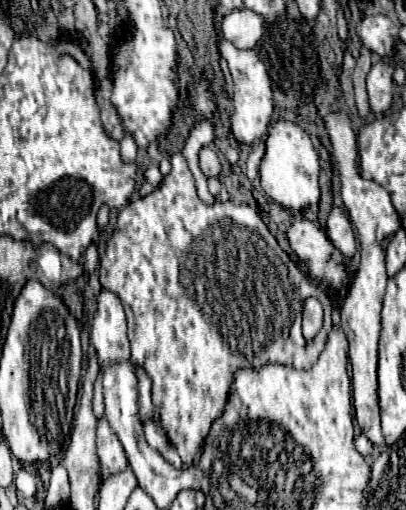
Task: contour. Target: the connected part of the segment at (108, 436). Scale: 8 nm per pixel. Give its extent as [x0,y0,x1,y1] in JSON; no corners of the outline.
[96,419,126,481]

